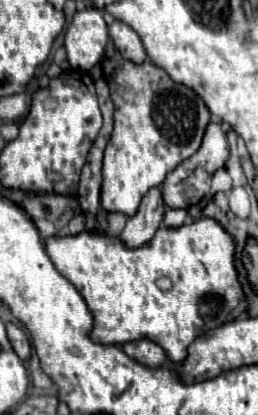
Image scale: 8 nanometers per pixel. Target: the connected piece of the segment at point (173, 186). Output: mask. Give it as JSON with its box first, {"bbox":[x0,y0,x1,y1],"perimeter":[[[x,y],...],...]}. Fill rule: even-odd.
{"bbox":[162,123,228,209],"perimeter":[[[210,123],[202,141],[202,147],[196,151],[194,157],[188,161],[180,163],[174,171],[170,171],[162,183],[162,199],[164,205],[170,209],[188,209],[190,205],[196,205],[202,197],[208,195],[210,191],[210,179],[212,175],[224,167],[228,159],[228,143],[226,143],[226,133],[220,129],[218,123]]]}

